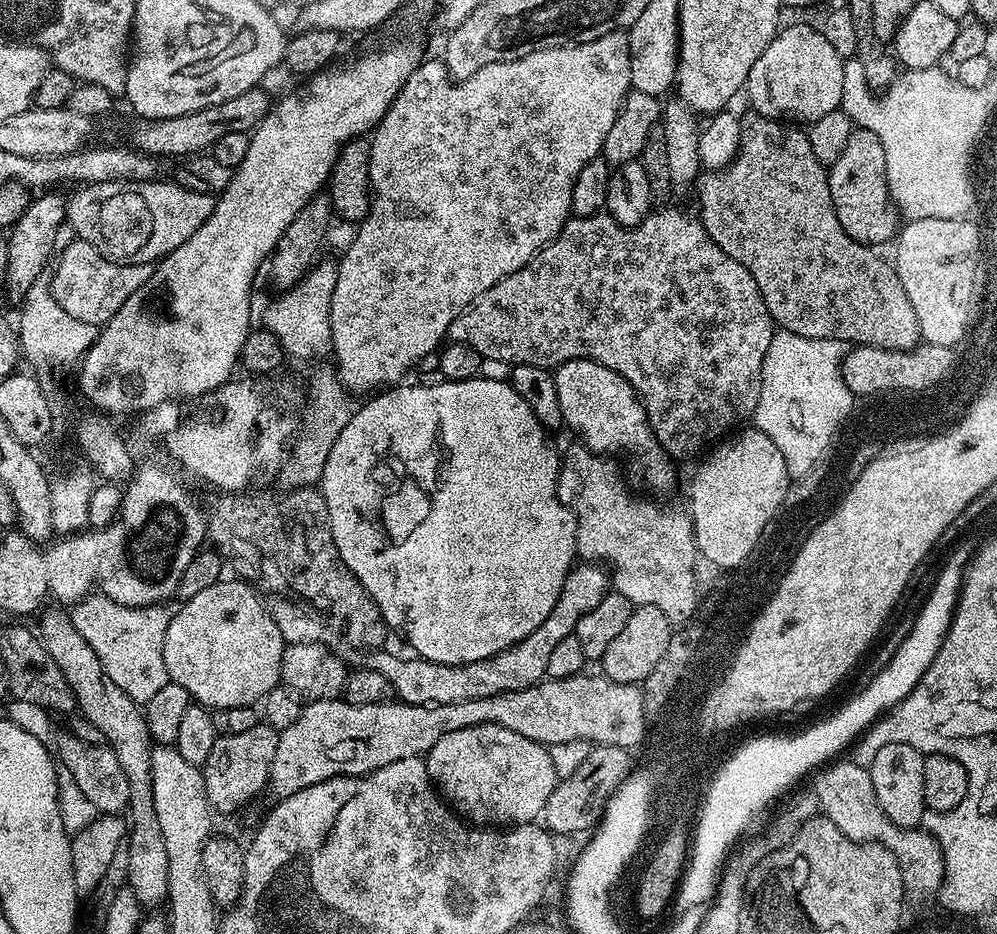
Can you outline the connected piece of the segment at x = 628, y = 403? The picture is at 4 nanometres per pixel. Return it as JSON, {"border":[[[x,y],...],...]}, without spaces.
{"border":[[[568,360],[555,369],[554,375],[564,424],[581,436],[577,437],[584,447],[601,454],[648,452],[644,456],[644,464],[648,467],[649,482],[660,492],[666,491],[675,482],[676,472],[654,439],[644,403],[622,374],[602,366],[597,360]]]}

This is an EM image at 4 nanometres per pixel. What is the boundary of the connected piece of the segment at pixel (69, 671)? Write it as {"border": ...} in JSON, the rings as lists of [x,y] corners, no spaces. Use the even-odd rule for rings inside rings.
{"border":[[[52,606],[39,613],[40,628],[38,627],[38,639],[44,644],[44,649],[58,662],[58,670],[70,682],[70,690],[76,699],[76,707],[79,715],[85,720],[94,722],[98,730],[102,730],[107,747],[112,749],[114,758],[118,758],[118,766],[122,766],[122,774],[126,774],[126,782],[130,782],[130,798],[128,799],[128,808],[132,812],[132,824],[130,820],[130,831],[126,836],[128,845],[128,882],[127,888],[134,890],[141,908],[145,910],[156,910],[156,908],[165,903],[168,898],[168,879],[170,878],[170,865],[166,855],[166,842],[162,839],[162,829],[158,822],[158,814],[154,814],[154,802],[152,801],[152,749],[154,741],[150,730],[146,726],[144,717],[144,708],[139,703],[132,700],[131,696],[126,694],[106,674],[102,662],[94,650],[90,648],[90,643],[82,638],[82,634],[74,628],[69,613],[63,607]]]}

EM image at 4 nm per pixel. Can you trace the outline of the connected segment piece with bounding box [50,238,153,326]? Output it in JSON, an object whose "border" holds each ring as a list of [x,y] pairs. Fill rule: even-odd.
{"border":[[[72,238],[63,248],[64,245],[59,249],[51,269],[50,291],[54,302],[58,302],[66,314],[78,318],[78,322],[104,325],[111,316],[118,314],[122,302],[126,302],[138,286],[145,284],[152,273],[152,264],[120,264],[116,260],[107,260],[94,246],[90,246],[90,242],[79,238]]]}

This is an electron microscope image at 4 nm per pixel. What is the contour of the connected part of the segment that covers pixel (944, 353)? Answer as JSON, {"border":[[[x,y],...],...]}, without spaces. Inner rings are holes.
{"border":[[[923,342],[916,345],[908,352],[898,350],[886,350],[885,348],[875,348],[869,344],[856,346],[845,355],[843,362],[844,381],[846,386],[853,391],[853,394],[861,398],[871,398],[876,391],[889,389],[891,387],[921,388],[930,386],[935,389],[944,383],[944,370],[949,368],[954,362],[953,349],[947,348],[945,344],[934,346]]]}

